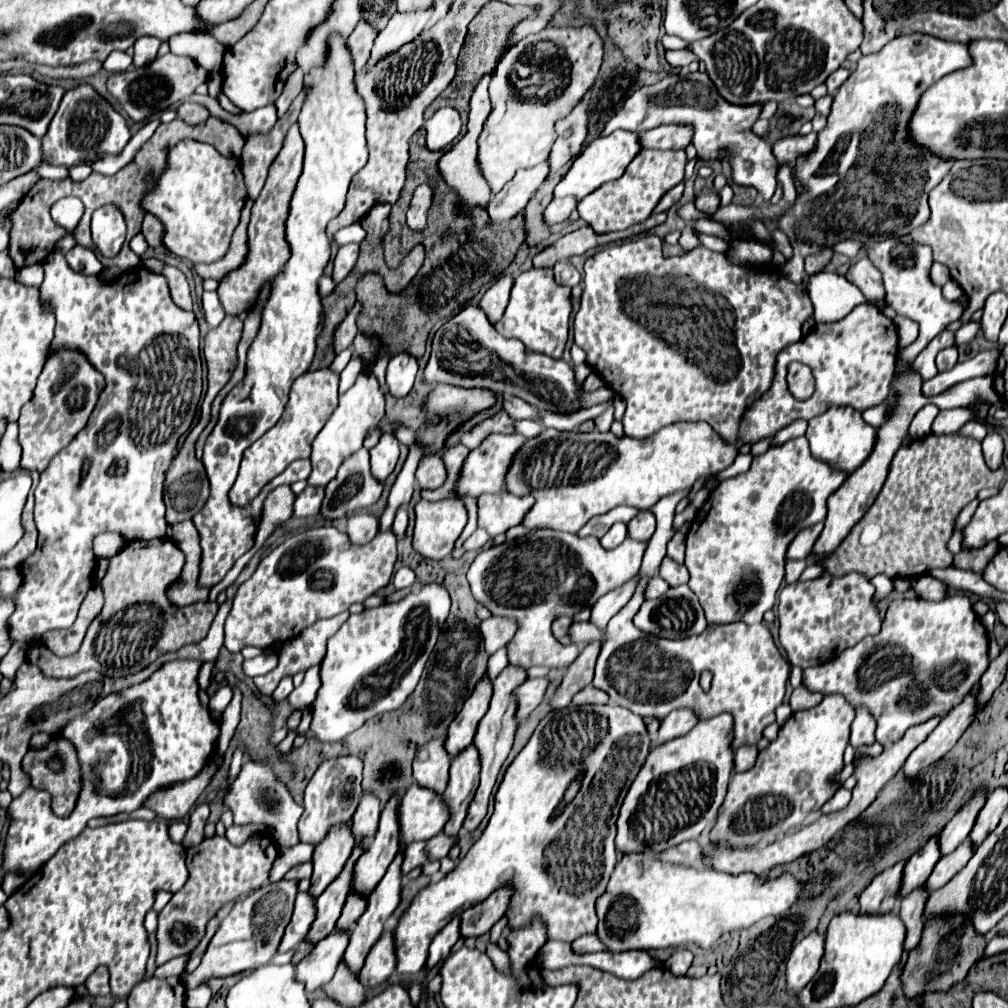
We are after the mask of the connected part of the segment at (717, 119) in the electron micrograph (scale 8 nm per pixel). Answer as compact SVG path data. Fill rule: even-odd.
M704 72L688 74L688 80L680 76L666 76L658 84L642 86L636 90L624 106L606 122L600 136L606 136L614 130L632 130L646 132L662 124L692 124L694 140L692 144L698 150L702 160L718 160L720 156L732 156L734 182L744 186L754 186L762 198L768 202L776 190L776 158L766 140L756 136L750 128L758 120L760 106L734 106L722 100Z

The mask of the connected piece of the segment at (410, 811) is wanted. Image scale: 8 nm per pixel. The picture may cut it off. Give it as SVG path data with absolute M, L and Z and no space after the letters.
M412 784L400 800L400 836L404 844L430 840L440 834L450 818L444 798L428 788Z

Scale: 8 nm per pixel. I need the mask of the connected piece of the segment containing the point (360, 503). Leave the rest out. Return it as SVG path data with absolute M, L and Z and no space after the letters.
M360 448L360 452L354 452L350 460L344 460L344 464L338 468L338 474L328 482L326 486L326 498L322 502L320 516L324 518L342 518L350 514L356 508L372 506L382 494L382 482L372 478L370 474L370 456L366 448Z

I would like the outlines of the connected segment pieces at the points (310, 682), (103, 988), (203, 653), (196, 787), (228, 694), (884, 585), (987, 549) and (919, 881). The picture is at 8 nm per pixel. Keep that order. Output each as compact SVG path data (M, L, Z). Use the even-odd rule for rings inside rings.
M312 666L302 684L298 688L294 688L294 692L288 696L290 704L296 708L296 710L306 710L312 706L312 700L316 698L316 692L320 688L320 676L318 676L318 666Z
M100 966L100 968L96 968L96 970L88 976L88 980L86 980L86 988L90 990L90 994L92 994L92 996L108 994L108 992L110 992L108 978L110 978L110 976L108 976L108 968Z
M226 600L220 606L220 610L218 610L218 614L214 618L214 624L212 624L208 636L204 640L200 640L198 644L184 646L182 648L182 658L190 656L190 658L194 658L194 660L198 658L202 662L210 662L210 660L218 658L218 652L224 646L224 620L226 620L230 608L232 608L232 600Z
M208 764L204 768L204 772L200 772L196 778L180 782L180 784L174 784L168 790L156 792L146 802L146 806L152 808L164 820L184 818L190 812L190 808L194 806L194 802L200 798L200 794L206 790L206 786L210 784L214 774L216 774L216 766Z
M222 686L212 698L210 698L210 710L214 712L224 712L224 708L230 704L230 698L232 698L232 690L228 686Z
M878 574L872 578L872 584L876 586L876 600L882 600L884 596L888 596L892 592L892 580L884 574Z
M992 540L992 544L984 544L984 548L976 548L976 552L968 552L968 548L964 548L962 552L958 552L954 556L954 568L960 570L972 570L972 572L982 572L984 566L988 564L988 560L998 552L1000 544L996 540Z
M938 832L908 860L904 870L904 882L900 888L900 898L912 892L914 888L926 884L932 868L938 864L940 858L942 856L940 856L940 832Z

